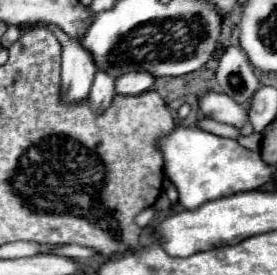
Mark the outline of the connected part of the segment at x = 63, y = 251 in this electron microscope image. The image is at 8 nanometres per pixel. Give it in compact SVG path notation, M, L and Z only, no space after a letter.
M80 245L58 247L58 249L52 249L52 251L48 251L48 253L56 253L56 255L62 255L62 257L74 257L74 259L94 257L94 249L86 249L86 247L80 247Z

